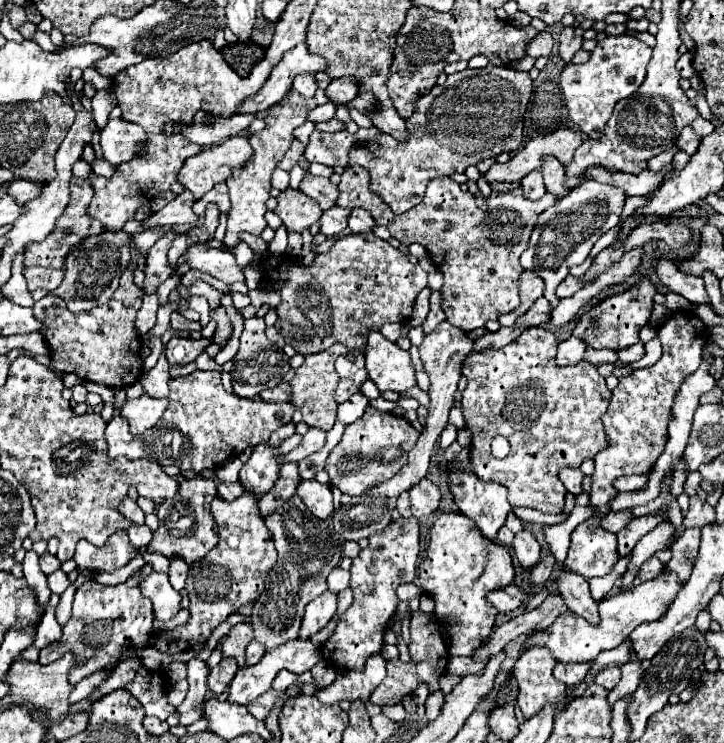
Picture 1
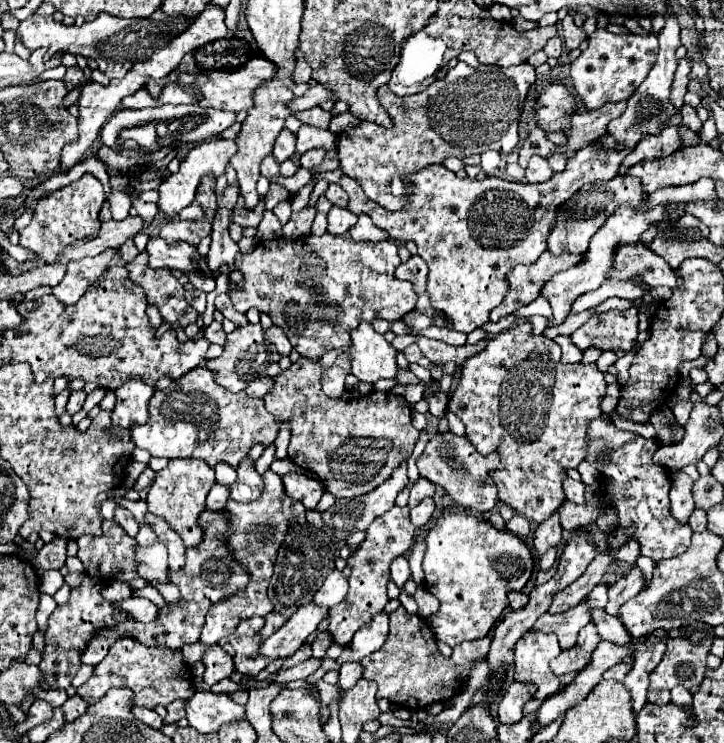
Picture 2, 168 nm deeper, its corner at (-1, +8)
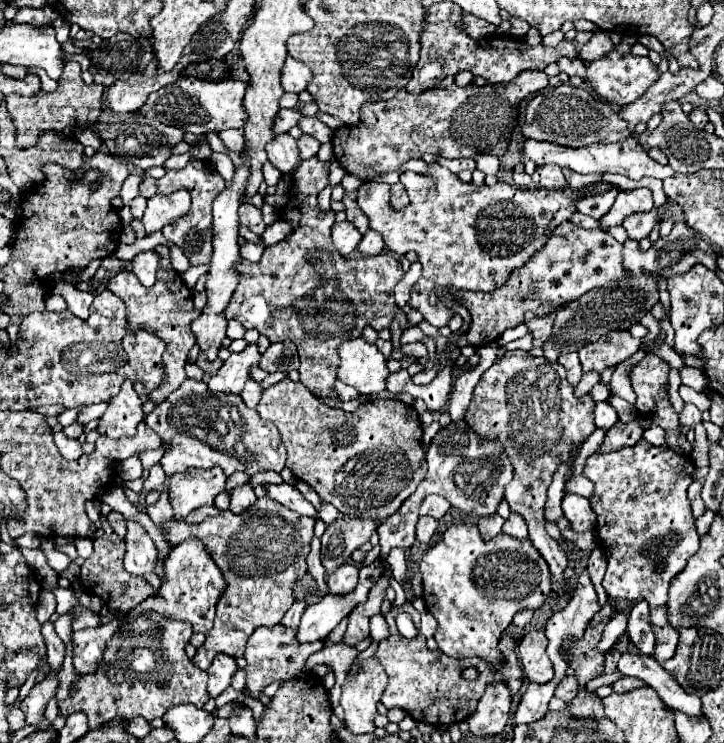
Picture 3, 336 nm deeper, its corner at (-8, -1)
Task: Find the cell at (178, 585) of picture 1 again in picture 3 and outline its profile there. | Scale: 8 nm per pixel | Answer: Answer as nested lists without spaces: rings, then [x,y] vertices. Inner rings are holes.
[[[162,490],[160,494],[160,500],[152,506],[146,506],[146,512],[148,516],[152,518],[152,522],[162,528],[162,522],[168,522],[174,518],[174,512],[172,512],[172,506],[170,506],[170,498],[168,498],[168,490]]]

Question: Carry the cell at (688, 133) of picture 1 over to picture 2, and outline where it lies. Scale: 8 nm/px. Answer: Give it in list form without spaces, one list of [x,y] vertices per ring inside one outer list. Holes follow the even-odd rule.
[[[683,105],[683,107],[681,107],[681,115],[683,115],[683,121],[681,121],[681,125],[683,125],[683,127],[691,129],[693,133],[699,133],[699,131],[701,131],[701,125],[703,125],[703,123],[699,121],[697,111],[695,111],[693,107]]]

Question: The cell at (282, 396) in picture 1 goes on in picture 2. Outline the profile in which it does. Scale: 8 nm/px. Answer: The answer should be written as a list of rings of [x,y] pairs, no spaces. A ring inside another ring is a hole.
[[[259,377],[259,381],[251,383],[251,385],[245,389],[245,393],[251,395],[251,397],[263,397],[263,395],[267,395],[271,389],[273,389],[273,377]]]

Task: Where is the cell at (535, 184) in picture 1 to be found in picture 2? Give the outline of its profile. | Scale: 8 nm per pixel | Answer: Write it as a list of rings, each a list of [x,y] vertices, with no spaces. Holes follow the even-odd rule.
[[[531,157],[527,169],[525,169],[525,179],[529,183],[543,183],[543,181],[549,181],[553,175],[547,159],[543,157]]]

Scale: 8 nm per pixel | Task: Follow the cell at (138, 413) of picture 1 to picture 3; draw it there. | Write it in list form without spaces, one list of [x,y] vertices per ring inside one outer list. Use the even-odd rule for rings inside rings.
[[[124,382],[120,392],[108,400],[108,408],[100,418],[96,430],[108,438],[134,436],[138,422],[144,420],[142,400],[134,392],[132,382]]]

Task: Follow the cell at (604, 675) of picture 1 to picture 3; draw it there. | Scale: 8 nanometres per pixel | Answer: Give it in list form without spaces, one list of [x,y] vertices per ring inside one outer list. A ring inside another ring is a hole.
[[[624,676],[624,678],[618,680],[612,688],[614,688],[614,692],[624,694],[624,692],[630,692],[630,690],[634,690],[634,688],[642,688],[642,686],[646,686],[646,682],[638,680],[638,678],[632,678],[632,676]]]

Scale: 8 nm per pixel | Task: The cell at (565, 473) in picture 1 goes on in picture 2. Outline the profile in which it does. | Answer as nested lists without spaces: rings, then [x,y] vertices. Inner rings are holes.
[[[565,479],[563,481],[563,491],[565,491],[565,497],[567,501],[573,501],[573,503],[583,503],[583,489],[585,485],[581,481],[575,481],[575,479]]]

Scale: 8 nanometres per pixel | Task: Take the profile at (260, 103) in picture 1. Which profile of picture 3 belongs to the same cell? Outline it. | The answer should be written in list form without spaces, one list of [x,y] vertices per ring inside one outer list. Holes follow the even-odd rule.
[[[178,78],[174,84],[160,88],[150,94],[142,104],[140,114],[146,118],[156,118],[162,124],[178,126],[188,134],[208,134],[222,132],[226,128],[242,128],[246,124],[246,110],[242,106],[242,98],[246,92],[246,82],[238,80],[222,80],[222,82],[206,82],[198,78]]]

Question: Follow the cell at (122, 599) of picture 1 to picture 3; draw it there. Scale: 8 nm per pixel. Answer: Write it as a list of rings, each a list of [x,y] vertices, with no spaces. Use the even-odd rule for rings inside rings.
[[[48,674],[46,680],[36,684],[30,690],[30,694],[20,702],[20,708],[26,714],[26,724],[32,724],[32,726],[38,724],[48,700],[56,694],[56,684],[58,684],[58,674]]]

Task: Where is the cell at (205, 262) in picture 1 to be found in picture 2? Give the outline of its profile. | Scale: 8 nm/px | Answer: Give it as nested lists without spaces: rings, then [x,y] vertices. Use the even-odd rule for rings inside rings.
[[[161,237],[149,239],[147,253],[149,253],[151,267],[179,269],[183,273],[197,273],[213,279],[229,271],[229,265],[221,265],[217,271],[211,271],[207,265],[207,257],[197,251],[197,245],[191,245],[185,241],[181,241],[179,245],[167,245]]]

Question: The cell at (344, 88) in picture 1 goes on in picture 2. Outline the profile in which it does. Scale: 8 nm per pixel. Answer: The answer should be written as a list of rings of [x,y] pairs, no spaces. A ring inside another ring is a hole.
[[[317,83],[317,85],[313,85],[303,97],[297,97],[295,101],[291,101],[291,109],[303,111],[303,109],[311,109],[311,107],[315,107],[315,105],[321,105],[323,101],[335,101],[335,99],[337,99],[337,97],[335,97],[333,91],[329,91],[325,85]]]

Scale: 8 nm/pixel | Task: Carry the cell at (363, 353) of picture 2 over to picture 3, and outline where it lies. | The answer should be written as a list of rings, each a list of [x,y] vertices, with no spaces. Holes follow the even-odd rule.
[[[362,336],[338,346],[340,366],[338,380],[356,388],[360,394],[378,394],[386,390],[386,358],[374,344],[368,344]]]

